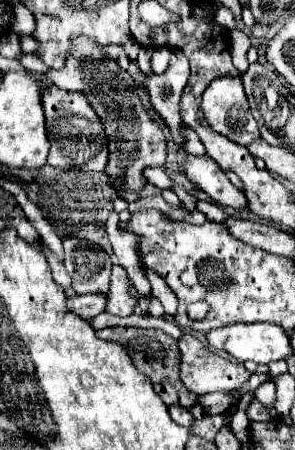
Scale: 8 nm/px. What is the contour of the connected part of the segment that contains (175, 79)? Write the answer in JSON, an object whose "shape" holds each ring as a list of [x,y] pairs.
{"shape":[[[181,49],[171,51],[171,61],[165,73],[147,77],[145,87],[151,95],[153,109],[165,119],[165,123],[173,131],[173,141],[183,149],[183,135],[181,135],[181,115],[179,115],[179,99],[181,91],[189,79],[189,61]]]}

